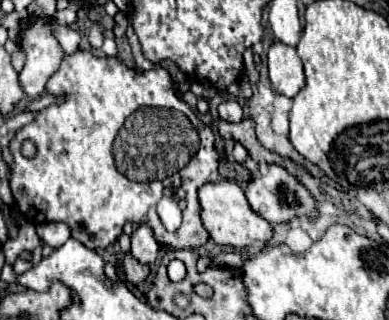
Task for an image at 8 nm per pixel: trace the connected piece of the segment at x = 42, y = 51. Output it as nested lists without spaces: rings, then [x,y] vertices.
[[[32,17],[20,31],[20,47],[26,53],[24,69],[18,73],[20,87],[28,97],[40,97],[46,81],[60,69],[64,51],[52,33],[48,17]]]

